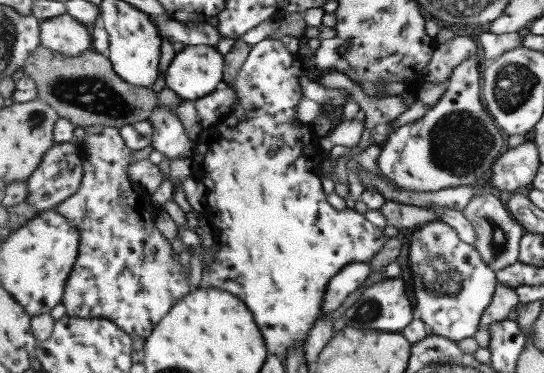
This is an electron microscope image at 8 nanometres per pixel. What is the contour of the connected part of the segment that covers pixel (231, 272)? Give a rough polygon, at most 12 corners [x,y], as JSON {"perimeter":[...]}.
{"perimeter":[[252,51],[191,172],[218,248],[199,288],[286,357],[387,237],[333,208],[305,64]]}

